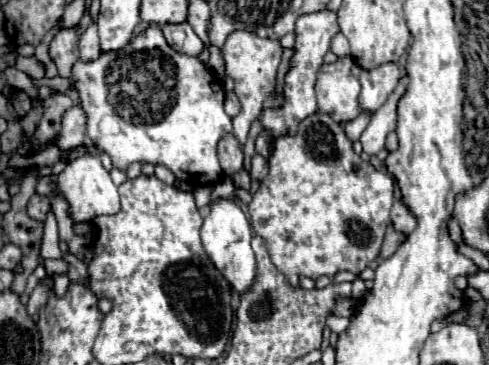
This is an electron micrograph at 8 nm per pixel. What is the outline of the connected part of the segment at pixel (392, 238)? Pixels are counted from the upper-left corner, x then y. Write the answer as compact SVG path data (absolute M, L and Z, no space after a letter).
M388 226L386 236L384 236L384 244L382 244L382 248L380 248L380 258L392 256L404 238L406 238L404 234L400 234L400 232L396 232L392 226Z

